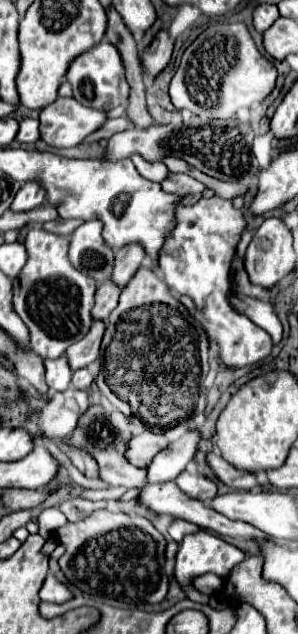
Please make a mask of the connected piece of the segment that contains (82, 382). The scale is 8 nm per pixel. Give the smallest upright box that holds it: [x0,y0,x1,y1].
[73,368,95,390]

